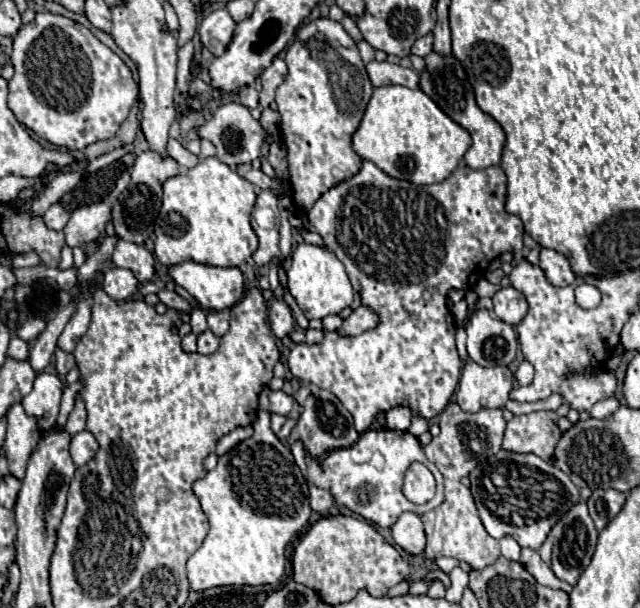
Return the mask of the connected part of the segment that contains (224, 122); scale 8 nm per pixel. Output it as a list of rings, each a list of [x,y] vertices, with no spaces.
[[[222,103],[214,113],[212,119],[200,127],[200,139],[208,139],[214,143],[218,151],[218,159],[226,163],[230,169],[236,169],[240,163],[250,163],[260,157],[260,147],[264,143],[264,133],[260,123],[250,115],[250,109],[240,103]]]

